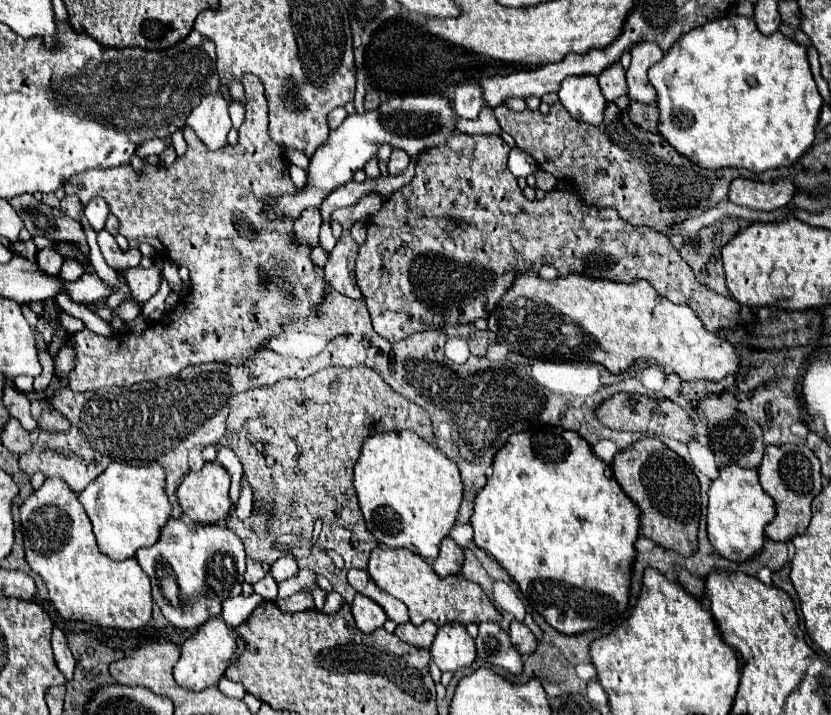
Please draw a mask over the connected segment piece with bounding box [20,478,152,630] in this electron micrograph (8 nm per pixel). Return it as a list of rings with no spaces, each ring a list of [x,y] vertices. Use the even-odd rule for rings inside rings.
[[[62,478],[44,480],[42,488],[24,500],[20,524],[26,562],[42,576],[50,602],[62,618],[118,630],[138,630],[150,622],[152,596],[148,576],[134,558],[116,562],[100,554],[84,508]]]

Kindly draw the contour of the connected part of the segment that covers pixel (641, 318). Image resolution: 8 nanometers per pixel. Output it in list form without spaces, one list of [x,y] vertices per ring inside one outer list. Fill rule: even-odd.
[[[518,274],[508,294],[488,316],[488,328],[496,334],[498,344],[510,352],[548,362],[600,362],[610,372],[628,372],[634,364],[654,362],[672,368],[682,380],[710,380],[720,382],[730,374],[738,374],[740,356],[734,346],[704,330],[702,320],[690,306],[674,306],[660,298],[648,282],[610,282],[594,280],[578,274],[556,278],[552,282],[540,280],[538,274]]]

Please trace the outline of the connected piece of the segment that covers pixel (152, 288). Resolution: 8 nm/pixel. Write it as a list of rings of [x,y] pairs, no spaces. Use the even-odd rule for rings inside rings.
[[[136,266],[136,268],[122,270],[122,274],[126,274],[126,284],[130,286],[132,298],[136,302],[150,300],[158,292],[160,282],[162,282],[162,272],[154,266],[148,270],[142,266]]]

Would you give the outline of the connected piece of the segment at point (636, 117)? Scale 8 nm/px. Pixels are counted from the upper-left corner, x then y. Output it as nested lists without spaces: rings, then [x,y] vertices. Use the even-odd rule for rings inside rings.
[[[630,100],[628,114],[640,128],[658,132],[658,106],[656,104],[640,104],[640,102]]]

